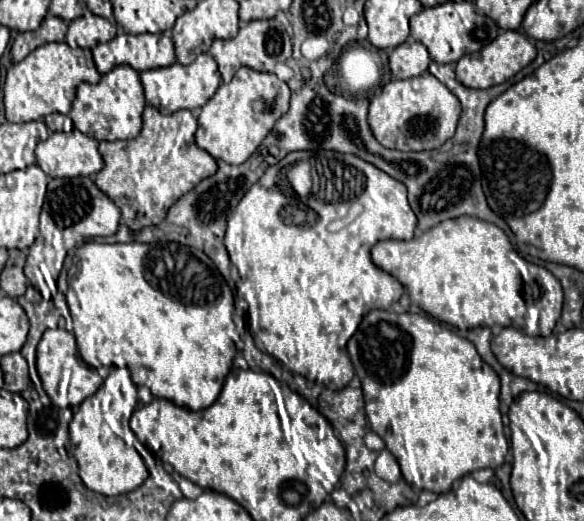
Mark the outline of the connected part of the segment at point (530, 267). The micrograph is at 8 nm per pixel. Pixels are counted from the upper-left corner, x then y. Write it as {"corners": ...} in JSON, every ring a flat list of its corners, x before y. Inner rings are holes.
{"corners":[[457,217,441,221,439,225,425,231,421,237,411,241,379,241,371,249,373,263,401,281,407,289,411,301,439,322,453,325,457,329,473,327,517,327,527,335,551,335,557,319,561,317,563,291,557,277,553,277,545,267,526,261,512,247,503,229,493,223,481,221,477,217]]}

